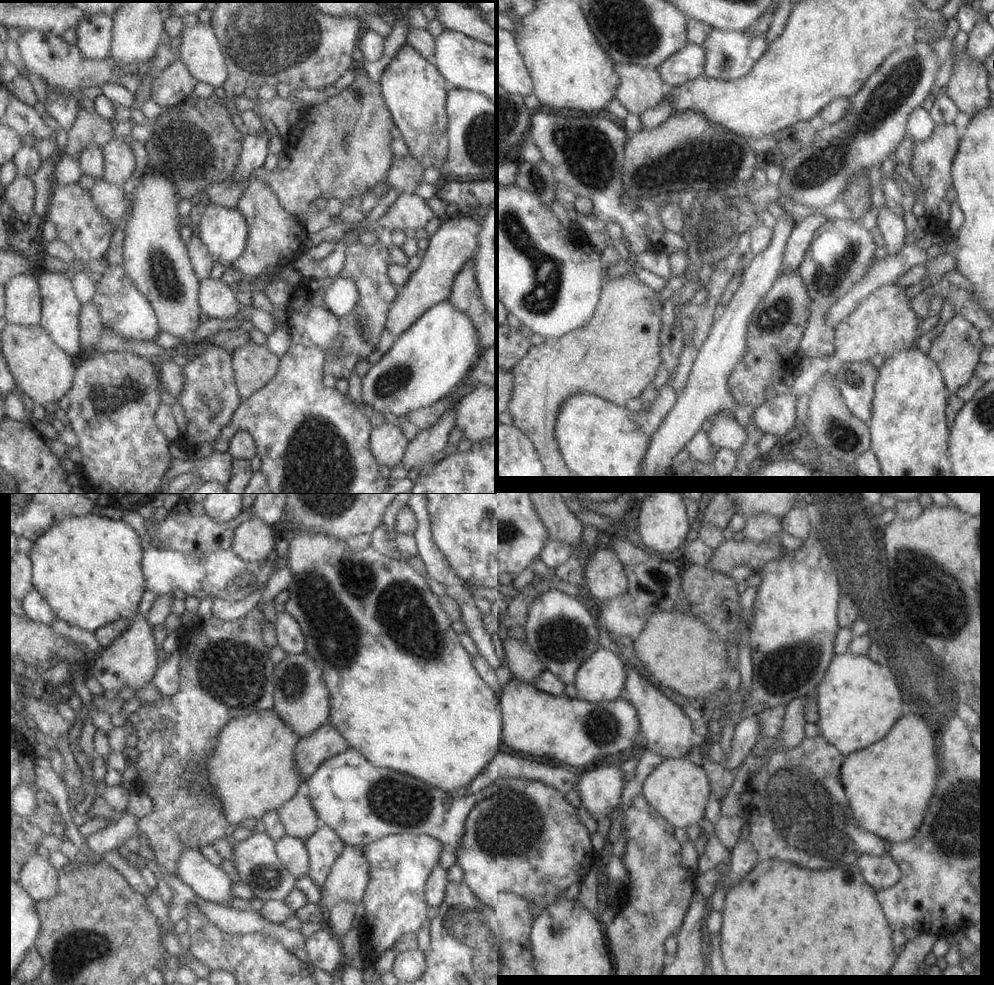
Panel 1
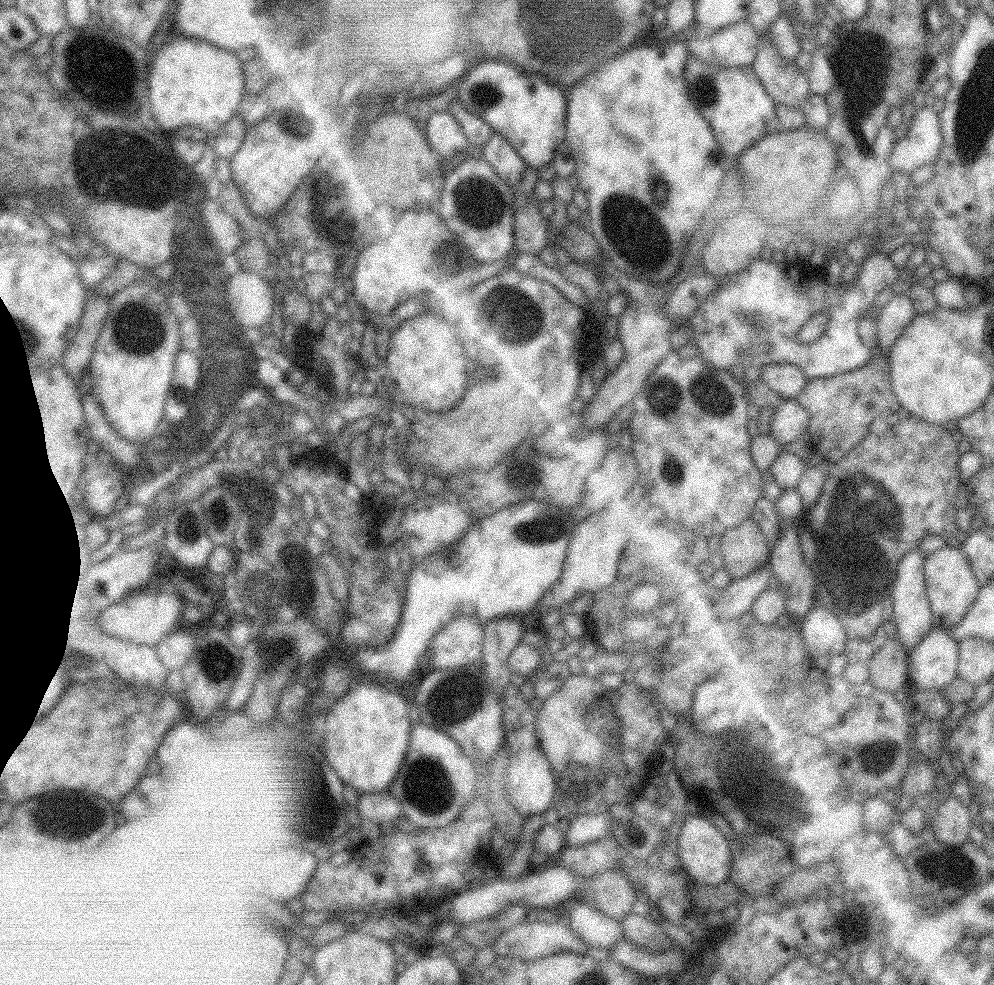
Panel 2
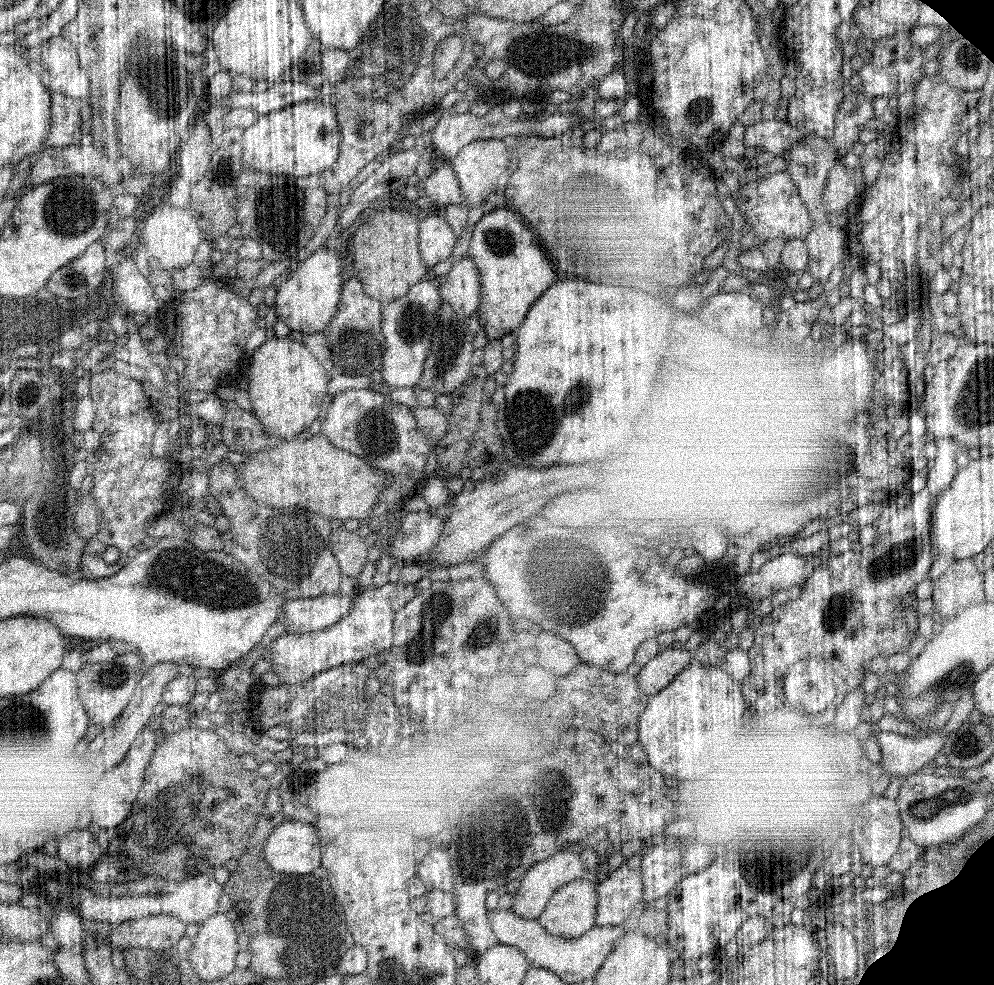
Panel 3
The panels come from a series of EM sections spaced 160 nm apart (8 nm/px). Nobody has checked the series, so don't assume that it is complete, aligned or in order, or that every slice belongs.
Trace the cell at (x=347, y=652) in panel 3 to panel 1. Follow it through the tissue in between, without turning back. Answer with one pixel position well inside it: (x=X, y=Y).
(x=456, y=241)

